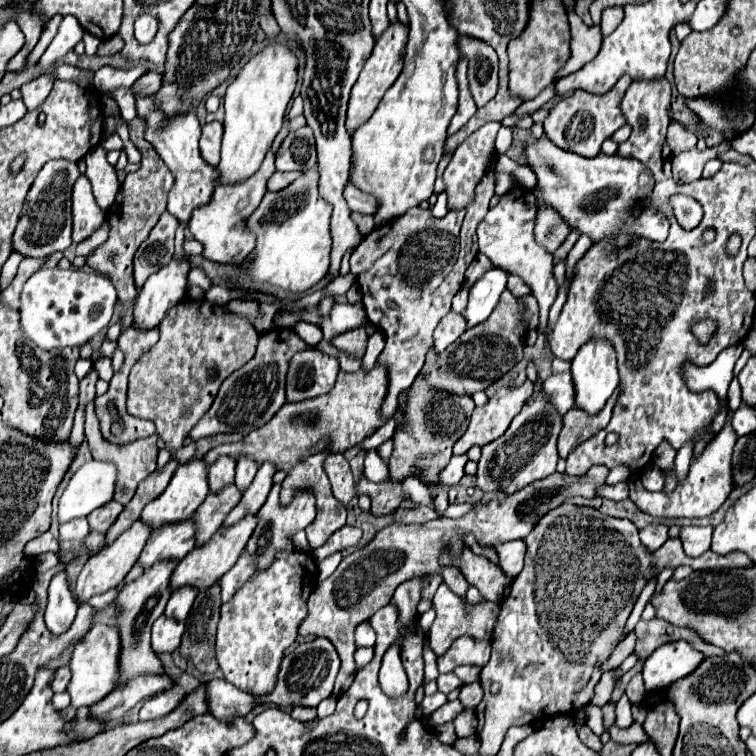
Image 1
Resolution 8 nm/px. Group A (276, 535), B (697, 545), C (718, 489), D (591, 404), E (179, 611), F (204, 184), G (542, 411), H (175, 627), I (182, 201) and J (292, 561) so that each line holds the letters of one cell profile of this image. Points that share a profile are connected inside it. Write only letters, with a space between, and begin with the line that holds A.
A
B
C
D
E
F I
G
H
J

